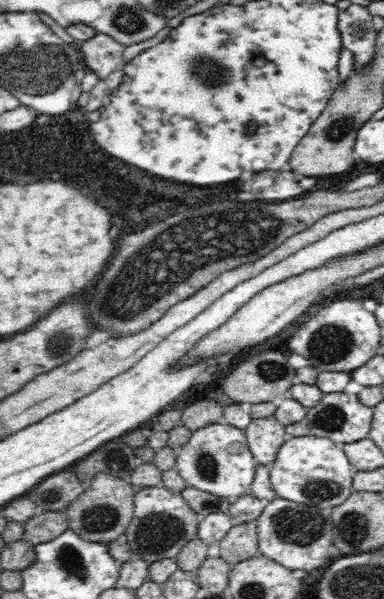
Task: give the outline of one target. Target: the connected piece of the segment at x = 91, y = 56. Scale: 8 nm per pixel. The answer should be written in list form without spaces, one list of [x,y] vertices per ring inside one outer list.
[[[96,34],[81,46],[88,71],[96,74],[98,81],[122,69],[124,49],[125,46],[106,34]]]

